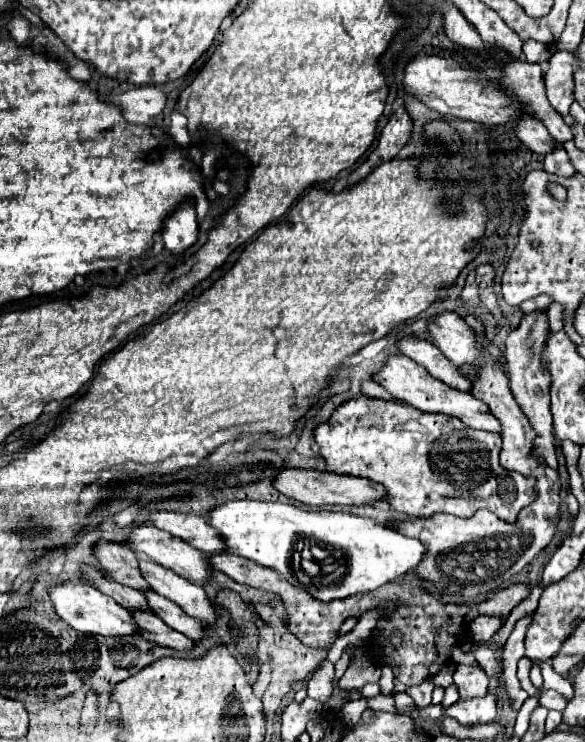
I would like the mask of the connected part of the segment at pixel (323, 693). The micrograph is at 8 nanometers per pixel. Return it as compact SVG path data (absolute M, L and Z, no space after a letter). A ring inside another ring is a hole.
M324 661L324 665L314 671L312 679L308 681L308 697L324 704L330 699L333 692L334 665Z

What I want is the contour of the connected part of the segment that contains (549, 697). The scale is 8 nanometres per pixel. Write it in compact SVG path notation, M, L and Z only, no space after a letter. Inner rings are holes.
M542 691L540 695L540 705L546 707L546 709L556 709L556 711L564 711L566 707L566 697L562 697L560 693L556 691Z

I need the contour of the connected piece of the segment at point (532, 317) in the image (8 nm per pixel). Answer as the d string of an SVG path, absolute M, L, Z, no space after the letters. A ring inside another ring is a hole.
M534 311L522 317L520 325L508 335L506 339L506 357L508 357L508 379L510 379L510 389L512 395L516 399L516 403L522 407L524 415L528 417L528 421L532 423L534 431L538 433L536 437L536 451L534 455L538 459L542 459L546 465L550 465L552 469L558 469L558 461L556 461L556 451L554 451L554 437L552 437L552 413L550 413L550 397L548 397L548 389L550 389L550 373L542 361L542 351L546 347L548 341L548 333L550 333L550 325L548 325L548 317L546 311Z

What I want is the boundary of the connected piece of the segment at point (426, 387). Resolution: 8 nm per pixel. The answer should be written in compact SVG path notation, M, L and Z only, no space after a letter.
M392 355L388 357L386 365L382 367L382 371L374 377L376 383L380 383L382 387L386 387L392 395L404 399L406 403L410 403L412 407L424 411L424 413L444 413L450 417L458 417L464 425L472 427L472 429L480 429L480 431L492 431L492 433L500 433L500 421L490 413L488 405L480 399L476 399L470 393L462 393L456 391L452 387L448 387L446 383L442 383L440 379L434 379L424 367L420 367L416 361L412 361L406 355Z

